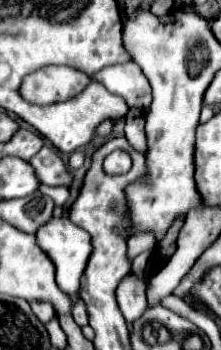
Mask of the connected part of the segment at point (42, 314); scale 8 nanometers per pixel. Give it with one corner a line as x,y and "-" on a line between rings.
32,301
32,311
42,319
42,323
48,323
54,317
54,307
48,301

